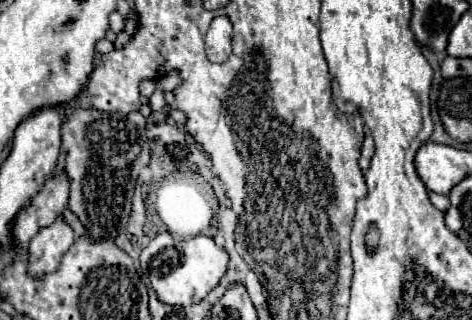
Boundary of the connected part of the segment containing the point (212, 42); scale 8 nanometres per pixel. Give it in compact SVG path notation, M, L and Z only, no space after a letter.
M224 16L214 18L208 32L206 32L206 54L208 54L208 58L212 62L224 62L232 52L230 40L232 40L230 20Z

